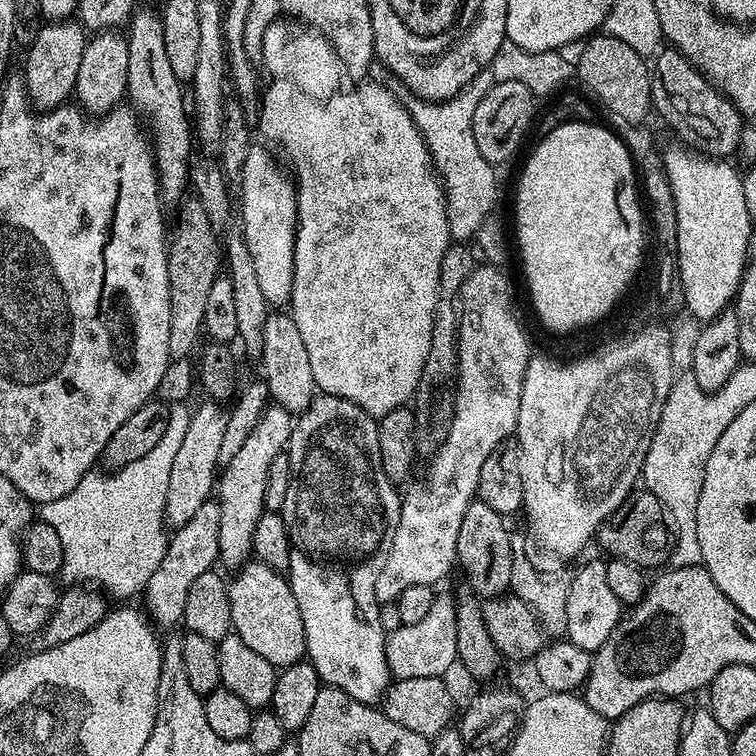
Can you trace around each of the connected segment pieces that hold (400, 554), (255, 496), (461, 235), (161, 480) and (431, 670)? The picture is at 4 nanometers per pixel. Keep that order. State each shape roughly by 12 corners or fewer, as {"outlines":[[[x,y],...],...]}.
{"outlines":[[[499,267],[460,288],[444,441],[403,493],[374,594],[439,585],[530,351]],[[267,407],[219,473],[219,563],[243,568],[293,413]],[[489,68],[459,94],[422,99],[392,73],[385,87],[414,118],[445,189],[452,238],[471,241],[498,198],[479,153]],[[184,402],[150,454],[39,505],[68,582],[124,602],[166,554]],[[451,591],[384,641],[396,680],[443,677],[457,663]]]}

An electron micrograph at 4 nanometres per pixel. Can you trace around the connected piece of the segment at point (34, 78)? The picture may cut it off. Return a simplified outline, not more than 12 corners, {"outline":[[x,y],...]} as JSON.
{"outline":[[40,27],[27,45],[24,90],[37,110],[75,93],[85,29]]}

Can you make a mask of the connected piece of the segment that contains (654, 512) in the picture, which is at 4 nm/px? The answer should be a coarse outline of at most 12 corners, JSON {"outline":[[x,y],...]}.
{"outline":[[633,490],[598,533],[611,559],[645,570],[669,563],[663,506]]}

